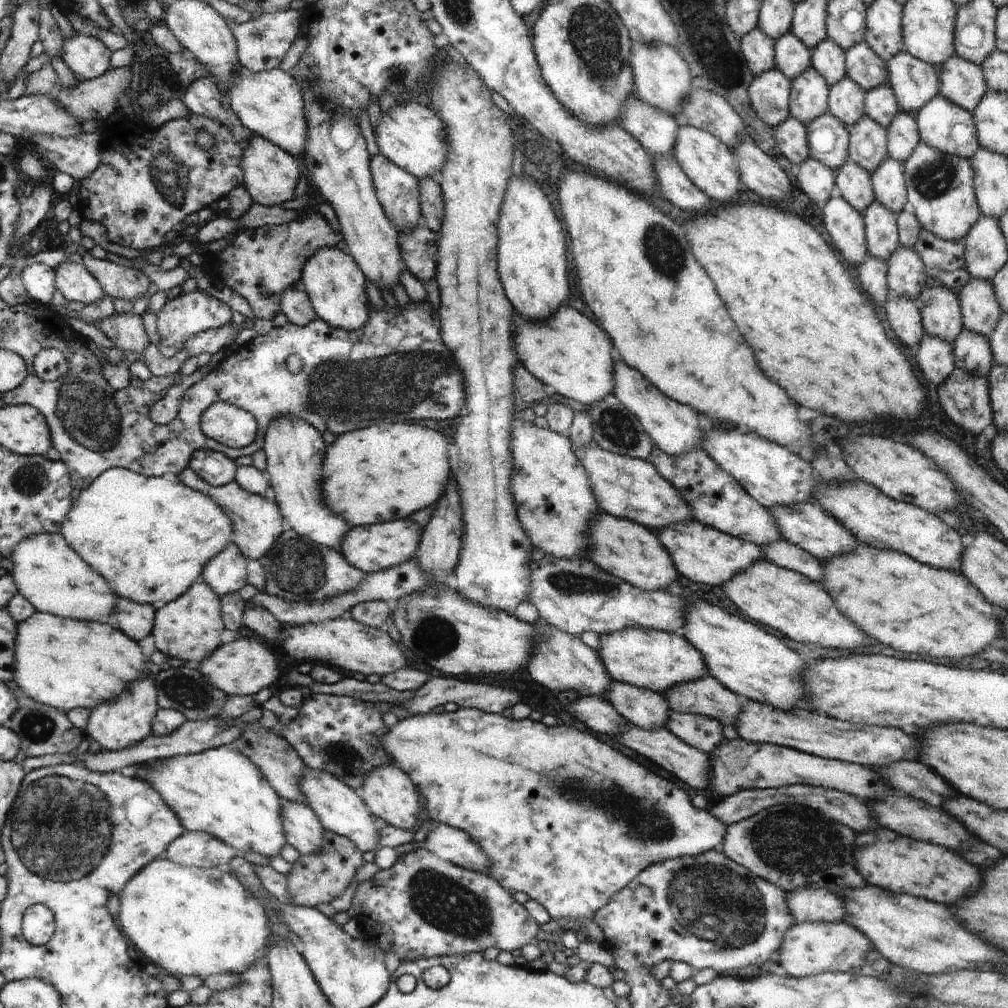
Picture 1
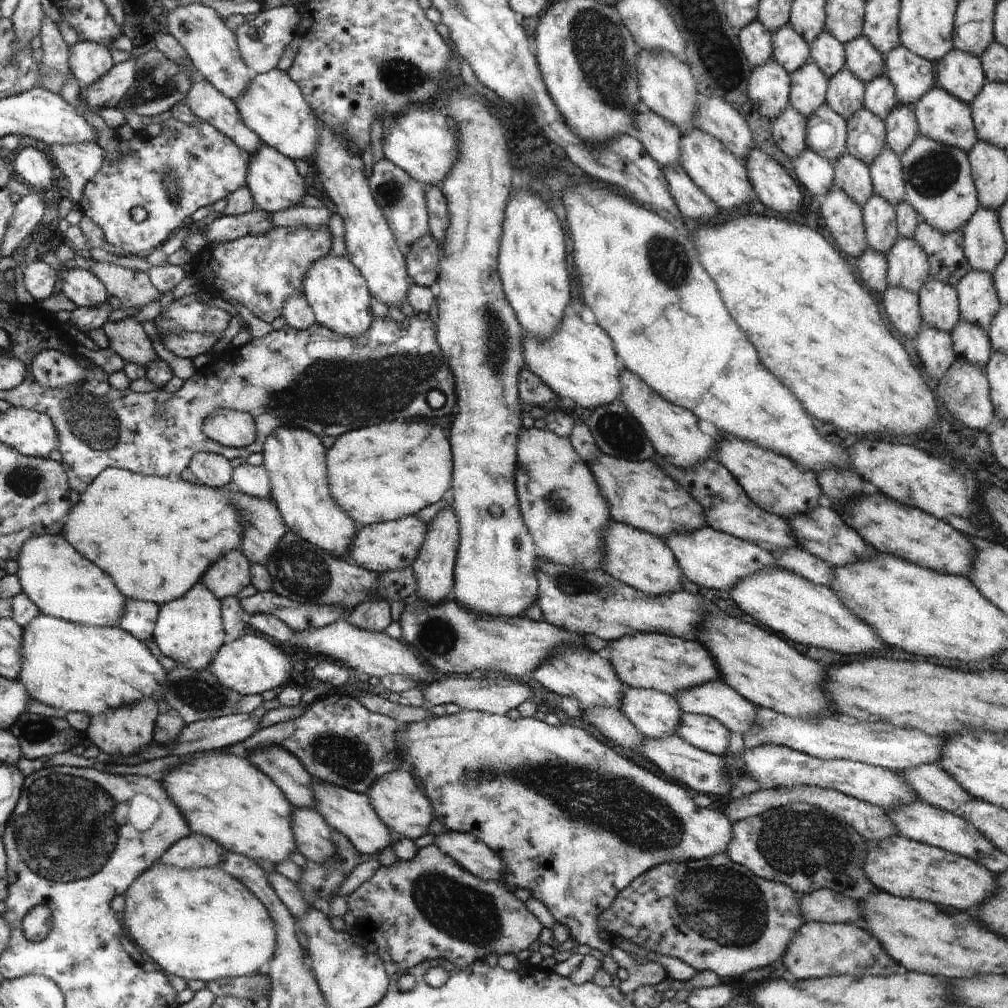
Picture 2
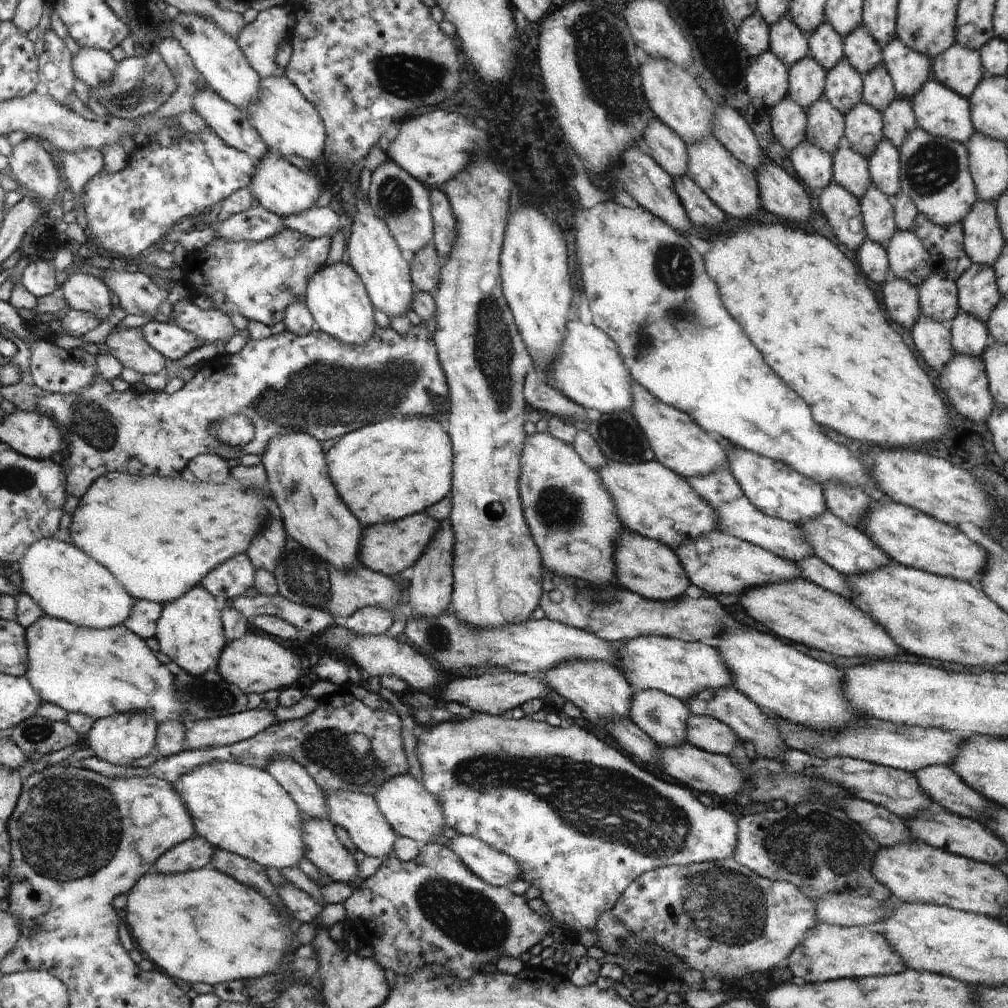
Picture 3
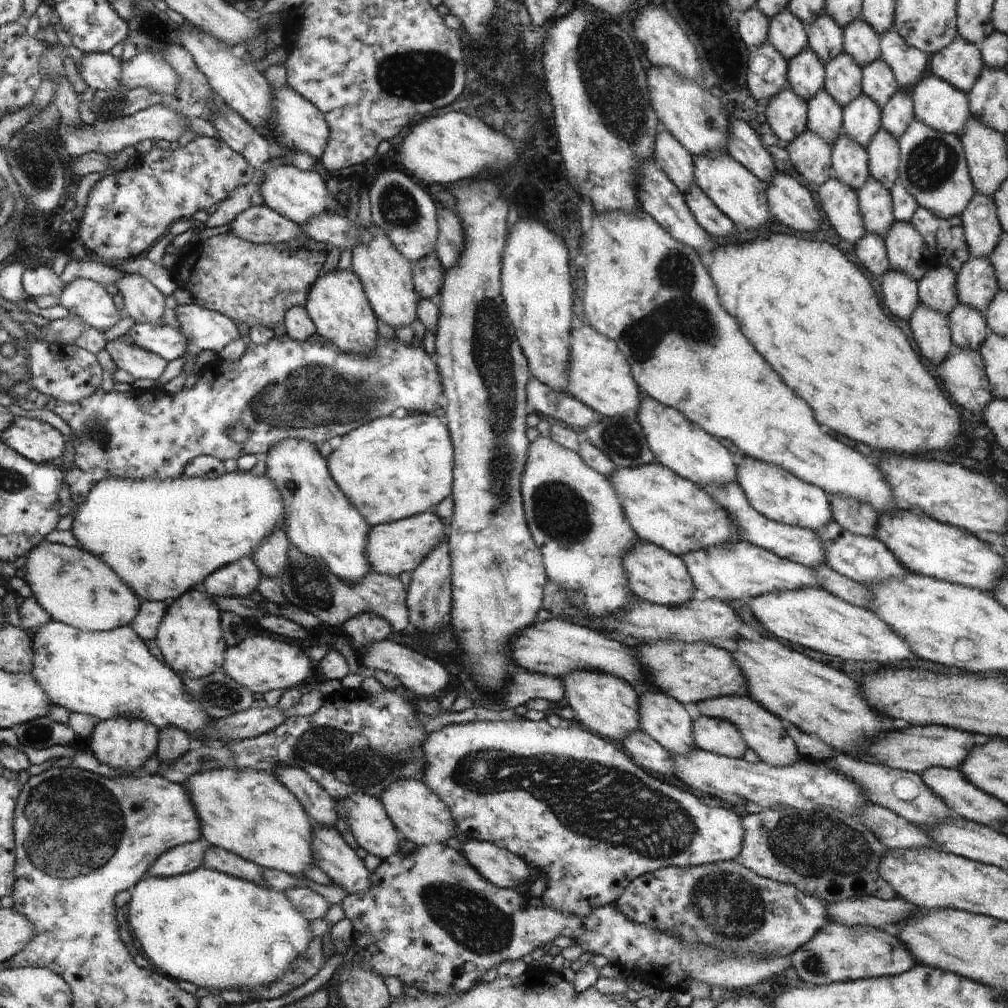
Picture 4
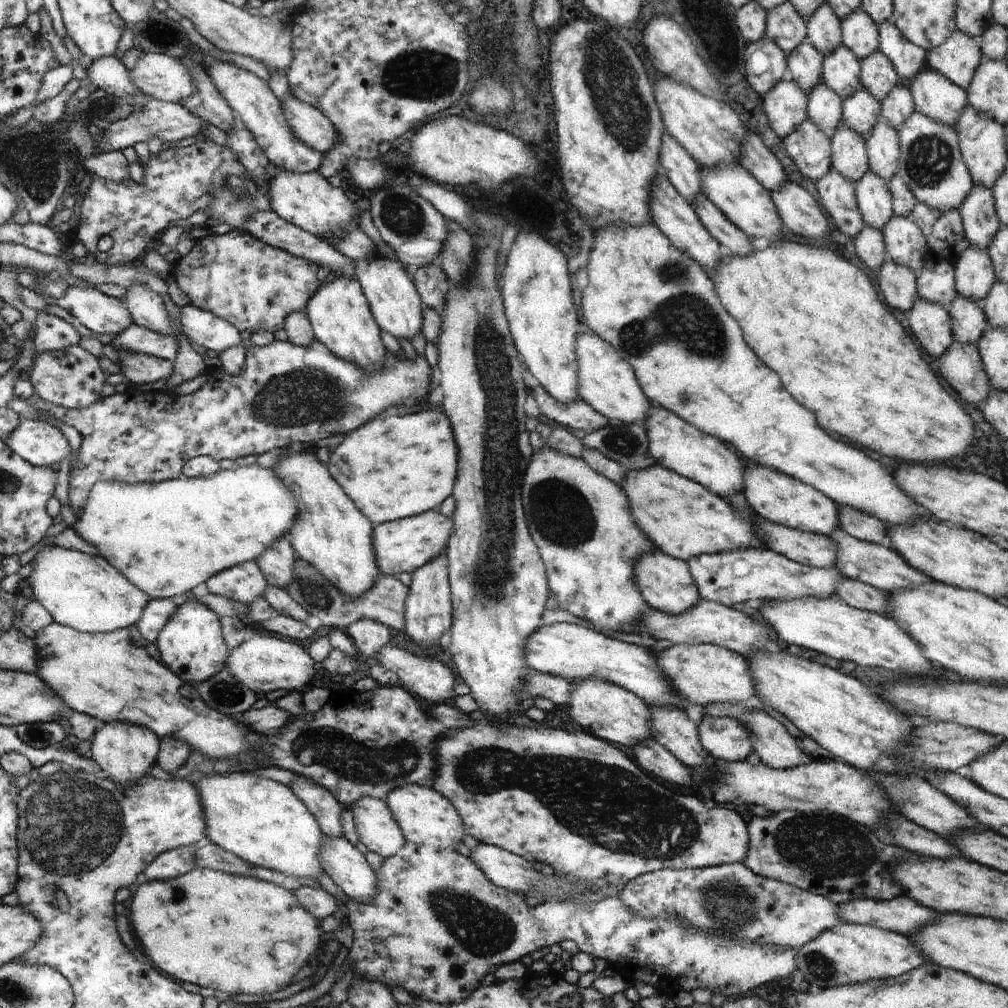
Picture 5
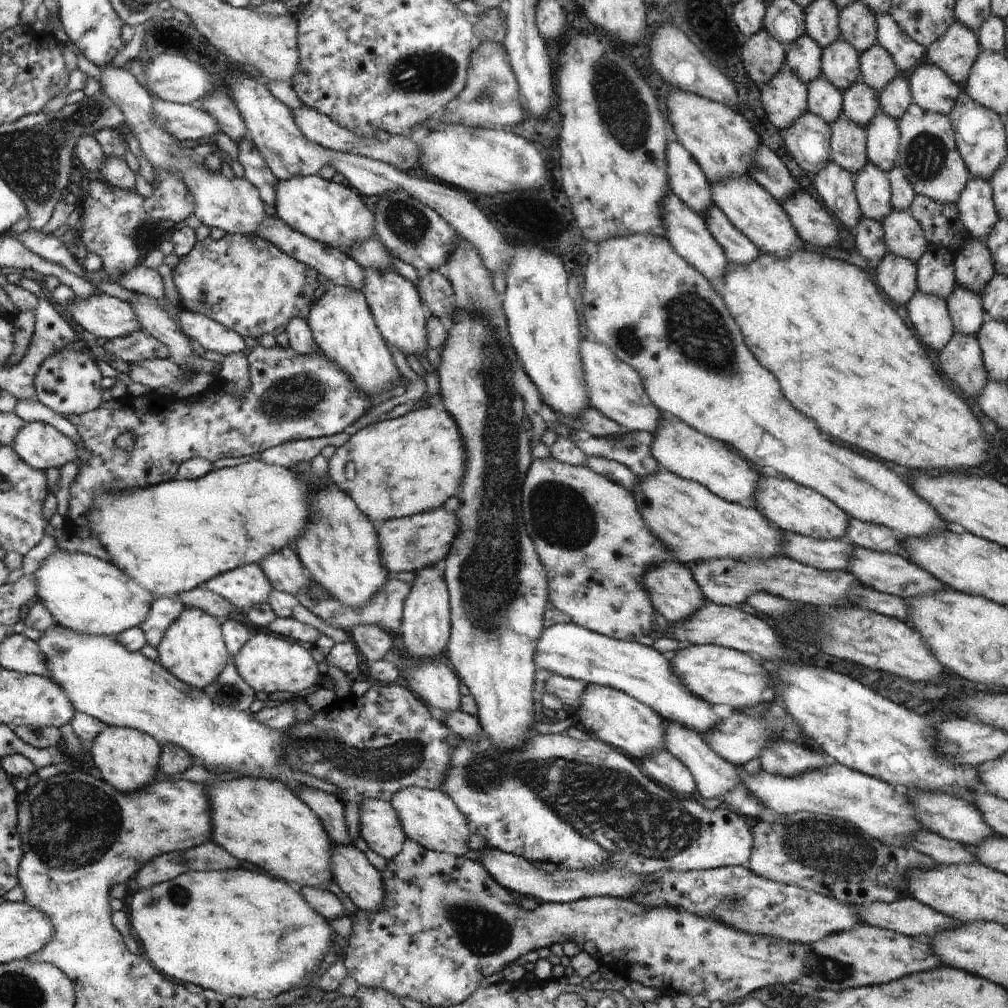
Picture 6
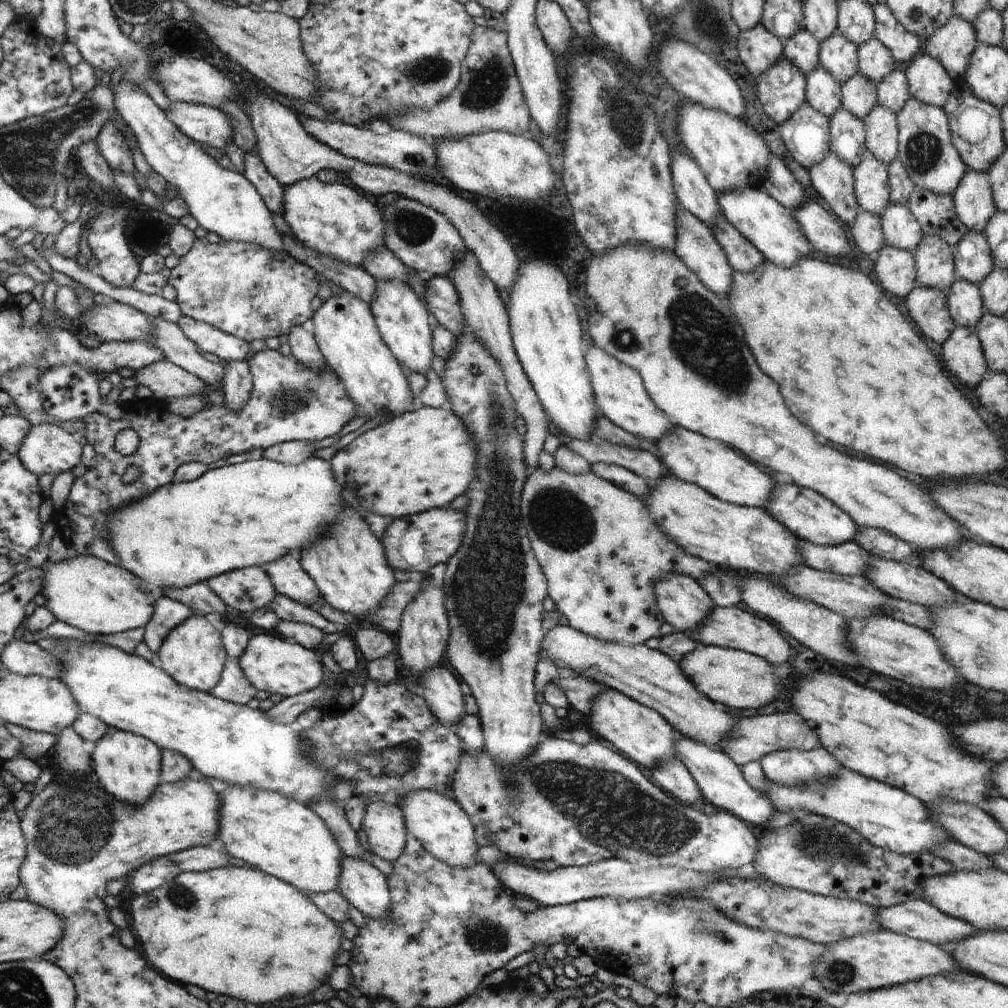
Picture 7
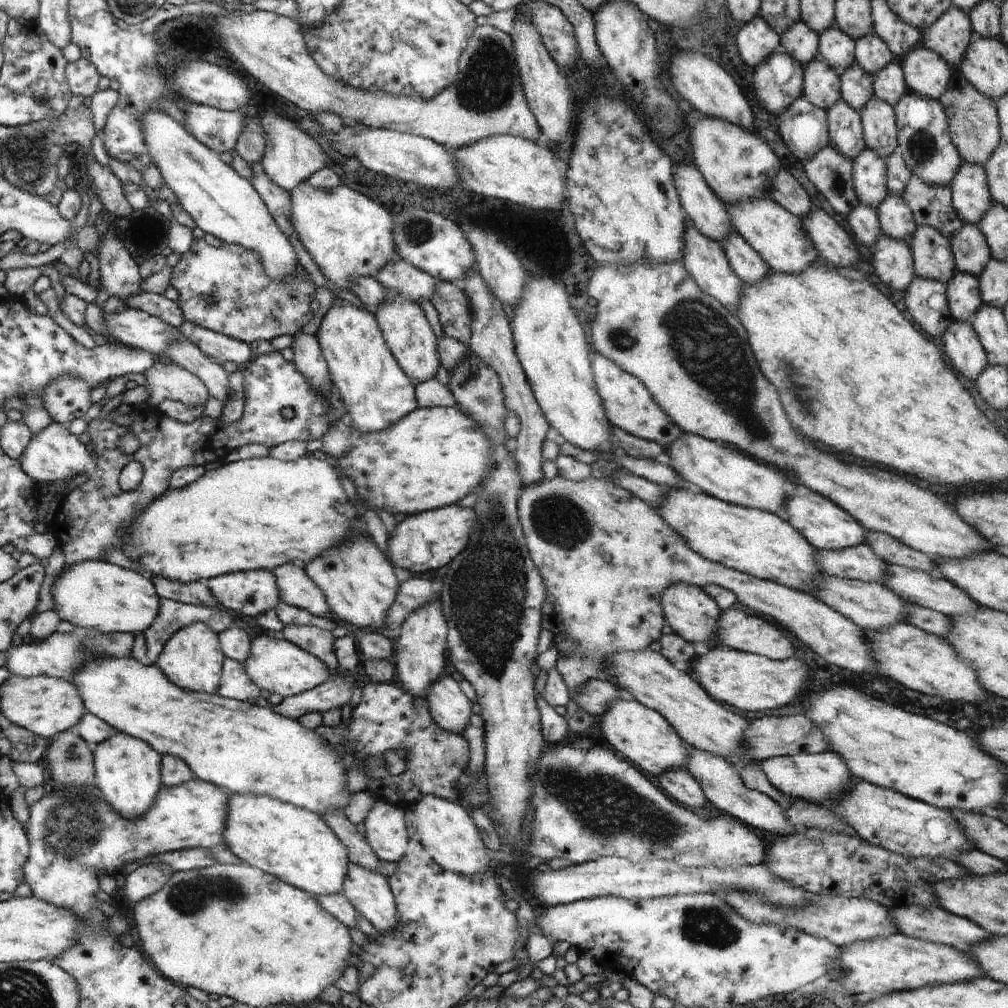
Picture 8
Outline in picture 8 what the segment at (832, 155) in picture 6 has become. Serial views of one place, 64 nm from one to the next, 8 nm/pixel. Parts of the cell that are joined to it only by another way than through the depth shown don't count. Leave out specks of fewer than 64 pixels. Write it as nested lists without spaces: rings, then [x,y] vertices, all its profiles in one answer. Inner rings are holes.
[[[841,100],[825,112],[829,144],[843,158],[852,161],[866,147],[863,142],[860,114]]]

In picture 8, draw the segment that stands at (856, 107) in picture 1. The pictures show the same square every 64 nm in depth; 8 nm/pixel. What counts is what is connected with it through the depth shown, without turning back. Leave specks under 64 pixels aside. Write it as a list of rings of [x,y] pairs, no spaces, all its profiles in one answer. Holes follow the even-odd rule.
[[[835,25],[818,35],[817,58],[838,77],[854,63],[854,40]]]

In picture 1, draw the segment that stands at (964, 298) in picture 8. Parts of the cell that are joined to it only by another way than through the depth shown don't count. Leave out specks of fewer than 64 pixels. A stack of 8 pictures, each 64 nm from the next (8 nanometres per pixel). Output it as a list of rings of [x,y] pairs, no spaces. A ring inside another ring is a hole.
[[[962,328],[951,346],[955,367],[986,378],[994,365],[987,337]]]

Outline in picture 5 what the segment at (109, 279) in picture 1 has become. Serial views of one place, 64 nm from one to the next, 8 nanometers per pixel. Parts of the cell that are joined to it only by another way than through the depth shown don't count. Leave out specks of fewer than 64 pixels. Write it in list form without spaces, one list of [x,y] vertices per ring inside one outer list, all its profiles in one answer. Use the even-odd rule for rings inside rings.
[[[131,283],[119,292],[133,323],[175,337],[167,321],[167,311],[157,293],[150,291],[143,283]]]

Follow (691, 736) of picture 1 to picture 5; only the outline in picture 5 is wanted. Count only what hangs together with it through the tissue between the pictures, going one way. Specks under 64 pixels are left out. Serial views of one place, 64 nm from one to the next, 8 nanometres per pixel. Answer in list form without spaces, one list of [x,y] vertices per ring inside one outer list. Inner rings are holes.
[[[705,715],[696,728],[701,748],[713,759],[746,760],[753,751],[744,727],[729,717]]]

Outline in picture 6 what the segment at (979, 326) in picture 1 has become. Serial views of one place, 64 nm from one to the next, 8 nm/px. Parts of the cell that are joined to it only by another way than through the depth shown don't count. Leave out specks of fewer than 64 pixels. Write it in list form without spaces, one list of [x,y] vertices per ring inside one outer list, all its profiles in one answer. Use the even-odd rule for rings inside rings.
[[[965,240],[961,251],[953,254],[952,265],[957,287],[980,294],[995,274],[991,254],[983,241]]]

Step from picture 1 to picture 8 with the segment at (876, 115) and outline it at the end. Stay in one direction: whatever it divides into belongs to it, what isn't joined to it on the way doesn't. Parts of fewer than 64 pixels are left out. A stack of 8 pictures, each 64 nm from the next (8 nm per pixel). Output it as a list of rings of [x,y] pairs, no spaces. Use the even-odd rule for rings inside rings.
[[[873,32],[854,42],[854,62],[868,75],[873,76],[891,60],[894,57],[887,45]]]

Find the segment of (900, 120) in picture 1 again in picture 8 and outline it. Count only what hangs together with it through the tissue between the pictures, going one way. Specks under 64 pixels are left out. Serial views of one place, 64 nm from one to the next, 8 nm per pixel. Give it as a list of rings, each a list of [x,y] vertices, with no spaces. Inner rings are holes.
[[[894,59],[872,76],[872,91],[875,97],[894,107],[905,93],[906,87],[899,63]]]

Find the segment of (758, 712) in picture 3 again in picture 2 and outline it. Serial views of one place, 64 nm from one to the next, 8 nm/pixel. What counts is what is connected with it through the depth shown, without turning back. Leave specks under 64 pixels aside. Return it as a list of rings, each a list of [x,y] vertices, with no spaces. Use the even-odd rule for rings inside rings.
[[[719,679],[684,688],[672,697],[681,713],[711,717],[737,734],[750,727],[755,708],[752,702],[741,698]]]

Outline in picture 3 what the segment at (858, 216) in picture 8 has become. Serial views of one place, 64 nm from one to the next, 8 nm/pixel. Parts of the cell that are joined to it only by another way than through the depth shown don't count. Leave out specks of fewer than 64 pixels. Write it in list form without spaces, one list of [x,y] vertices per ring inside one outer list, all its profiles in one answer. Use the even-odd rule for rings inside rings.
[[[866,238],[855,252],[855,256],[857,256],[855,260],[859,264],[857,268],[865,277],[880,285],[887,281],[887,278],[889,278],[887,276],[888,260],[882,246]]]

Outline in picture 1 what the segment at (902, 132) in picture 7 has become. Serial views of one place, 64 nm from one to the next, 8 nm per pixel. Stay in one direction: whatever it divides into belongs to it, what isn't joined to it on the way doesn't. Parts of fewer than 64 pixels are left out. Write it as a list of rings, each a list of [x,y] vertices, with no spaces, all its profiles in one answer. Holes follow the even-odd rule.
[[[919,141],[911,156],[901,164],[905,177],[907,208],[911,210],[921,229],[942,241],[959,241],[979,218],[972,168],[968,161],[947,156]]]

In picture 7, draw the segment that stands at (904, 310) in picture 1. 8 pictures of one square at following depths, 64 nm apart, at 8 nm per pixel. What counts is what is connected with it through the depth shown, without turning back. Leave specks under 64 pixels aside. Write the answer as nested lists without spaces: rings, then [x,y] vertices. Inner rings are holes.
[[[883,245],[874,260],[875,278],[888,297],[904,298],[914,287],[915,263],[908,252]]]

